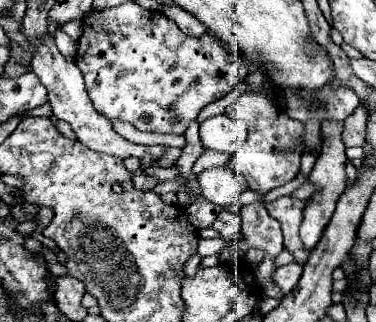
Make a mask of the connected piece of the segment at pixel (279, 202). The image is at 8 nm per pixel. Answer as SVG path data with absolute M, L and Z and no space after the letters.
M281 196L275 202L267 204L269 214L281 222L281 228L285 234L285 248L295 256L295 262L299 264L307 260L307 252L303 252L303 244L299 238L305 206L307 206L305 200L297 200L293 196Z

